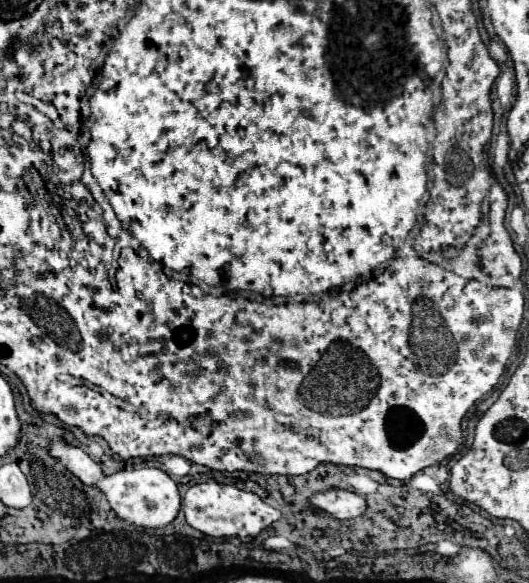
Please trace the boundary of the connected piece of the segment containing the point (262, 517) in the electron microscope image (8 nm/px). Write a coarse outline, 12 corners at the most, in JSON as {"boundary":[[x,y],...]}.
{"boundary":[[216,481],[182,499],[214,539],[255,537],[280,519],[258,495]]}

